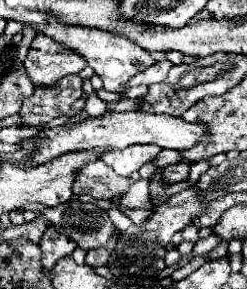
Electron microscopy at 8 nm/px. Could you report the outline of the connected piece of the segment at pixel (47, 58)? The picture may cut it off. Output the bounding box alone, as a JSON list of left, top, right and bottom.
[23,35,87,87]

